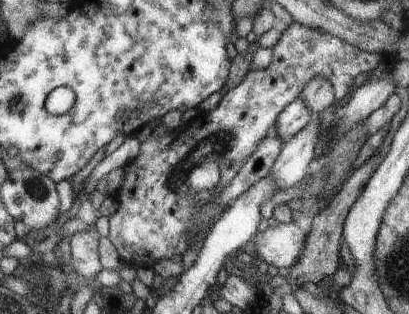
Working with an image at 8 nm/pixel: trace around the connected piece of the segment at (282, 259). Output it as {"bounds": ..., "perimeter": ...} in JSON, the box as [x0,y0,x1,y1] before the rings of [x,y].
{"bounds":[253,221,306,268],"perimeter":[[[294,221],[276,224],[276,227],[268,227],[253,236],[255,253],[258,253],[260,262],[266,261],[279,268],[291,267],[304,251],[306,236]]]}

